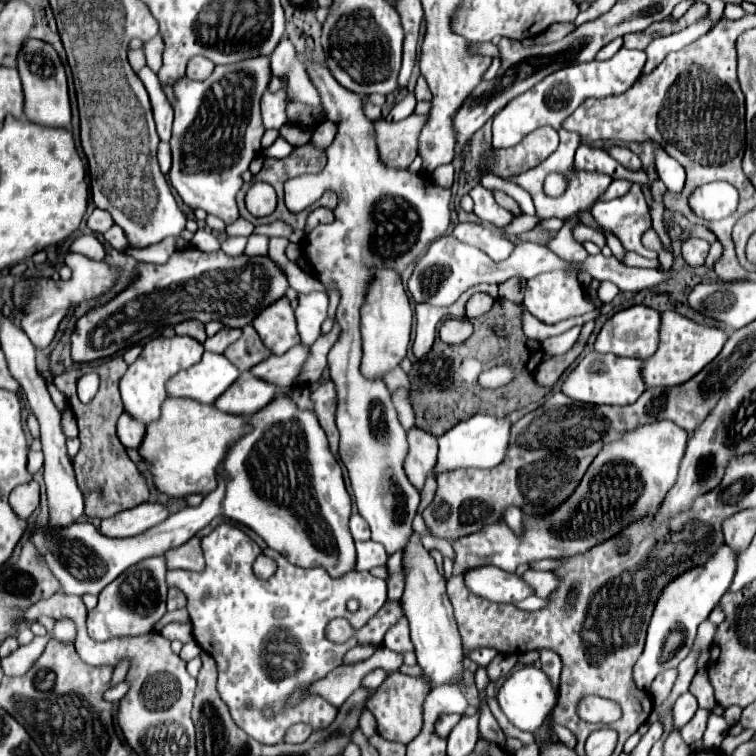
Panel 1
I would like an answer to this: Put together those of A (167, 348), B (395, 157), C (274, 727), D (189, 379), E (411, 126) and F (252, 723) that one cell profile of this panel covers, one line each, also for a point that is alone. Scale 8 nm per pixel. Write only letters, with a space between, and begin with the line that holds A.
A
B E
C F
D

